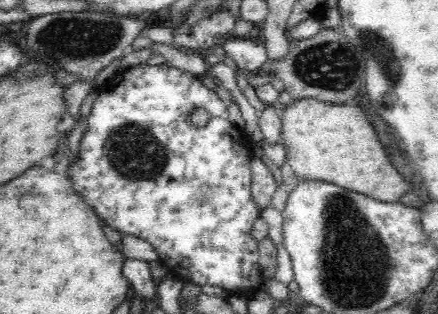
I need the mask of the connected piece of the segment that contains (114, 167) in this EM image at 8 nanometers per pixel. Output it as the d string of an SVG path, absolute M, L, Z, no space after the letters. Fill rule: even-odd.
M143 62L141 66L131 66L119 71L99 87L98 96L88 116L86 131L79 143L80 156L71 159L71 164L67 168L67 177L73 189L91 205L100 221L104 221L120 234L131 235L151 244L153 250L157 252L158 261L167 268L169 273L185 282L201 287L207 284L216 285L233 295L250 296L255 291L264 288L263 284L266 279L262 277L259 268L258 242L252 237L253 224L260 218L260 209L252 196L250 166L253 163L253 150L249 142L244 141L245 134L244 129L237 132L233 130L233 125L228 118L227 103L221 100L212 89L207 88L199 76L171 67L167 63L149 66ZM196 107L203 107L209 112L210 118L204 127L191 126L186 120L189 113Z

